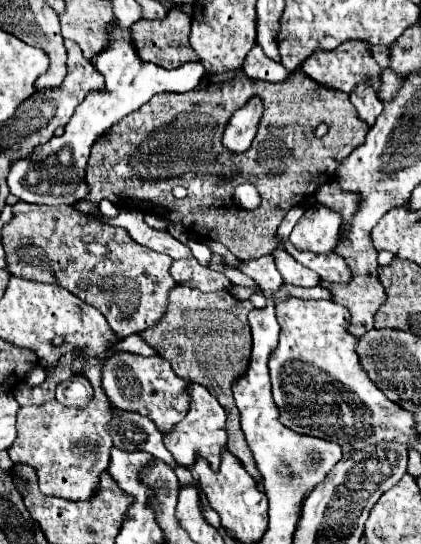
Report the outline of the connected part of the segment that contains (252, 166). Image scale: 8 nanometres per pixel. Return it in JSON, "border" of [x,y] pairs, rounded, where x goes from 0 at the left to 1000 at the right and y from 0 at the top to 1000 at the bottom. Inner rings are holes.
{"border":[[[549,129],[534,136],[487,136],[468,165],[449,173],[373,173],[363,176],[335,202],[297,213],[278,224],[273,235],[254,239],[216,276],[211,305],[207,305],[207,335],[216,342],[211,371],[235,375],[240,368],[268,371],[278,382],[306,382],[325,390],[373,390],[406,408],[430,408],[439,423],[515,441],[534,449],[563,474],[572,478],[606,478],[644,460],[658,456],[658,419],[677,393],[724,364],[724,357],[743,357],[753,342],[777,331],[777,320],[796,320],[810,294],[819,294],[848,268],[867,261],[867,246],[876,232],[853,217],[843,195],[829,188],[829,173],[791,162],[772,162],[743,151],[715,129],[701,129],[677,143],[682,151],[601,151],[582,143],[577,129]],[[596,176],[620,176],[629,188],[629,210],[615,228],[615,243],[606,261],[582,279],[549,279],[530,268],[525,254],[534,243],[539,224],[549,221],[553,206],[577,199]],[[786,217],[781,243],[762,254],[748,250],[748,235]],[[558,309],[577,309],[577,324],[539,327],[539,320]],[[582,331],[606,331],[620,360],[620,375],[606,386],[577,386],[553,379],[553,349],[563,338]],[[430,338],[449,349],[449,364],[420,368],[411,364],[406,349]]]}

